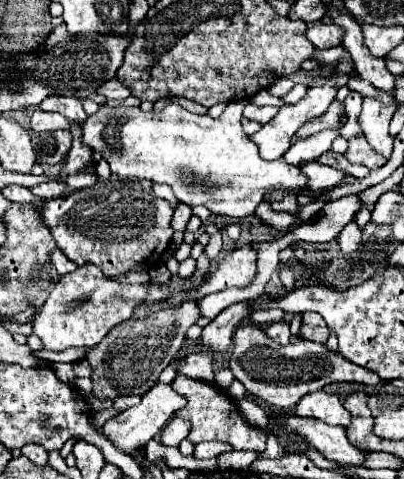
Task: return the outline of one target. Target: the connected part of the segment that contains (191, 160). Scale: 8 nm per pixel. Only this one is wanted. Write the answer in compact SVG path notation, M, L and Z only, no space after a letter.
M248 100L230 102L222 112L222 116L218 118L190 114L178 104L168 104L162 112L142 112L140 108L126 108L126 106L110 108L102 104L96 114L80 122L80 130L84 134L84 142L88 142L92 150L98 150L106 158L112 174L116 174L120 180L138 178L138 180L162 182L172 186L176 198L188 206L204 204L210 208L212 214L246 218L254 214L266 190L300 190L300 188L304 190L306 188L306 178L300 174L298 166L290 166L282 158L274 162L260 158L258 146L244 134L240 124L242 110L246 104Z

